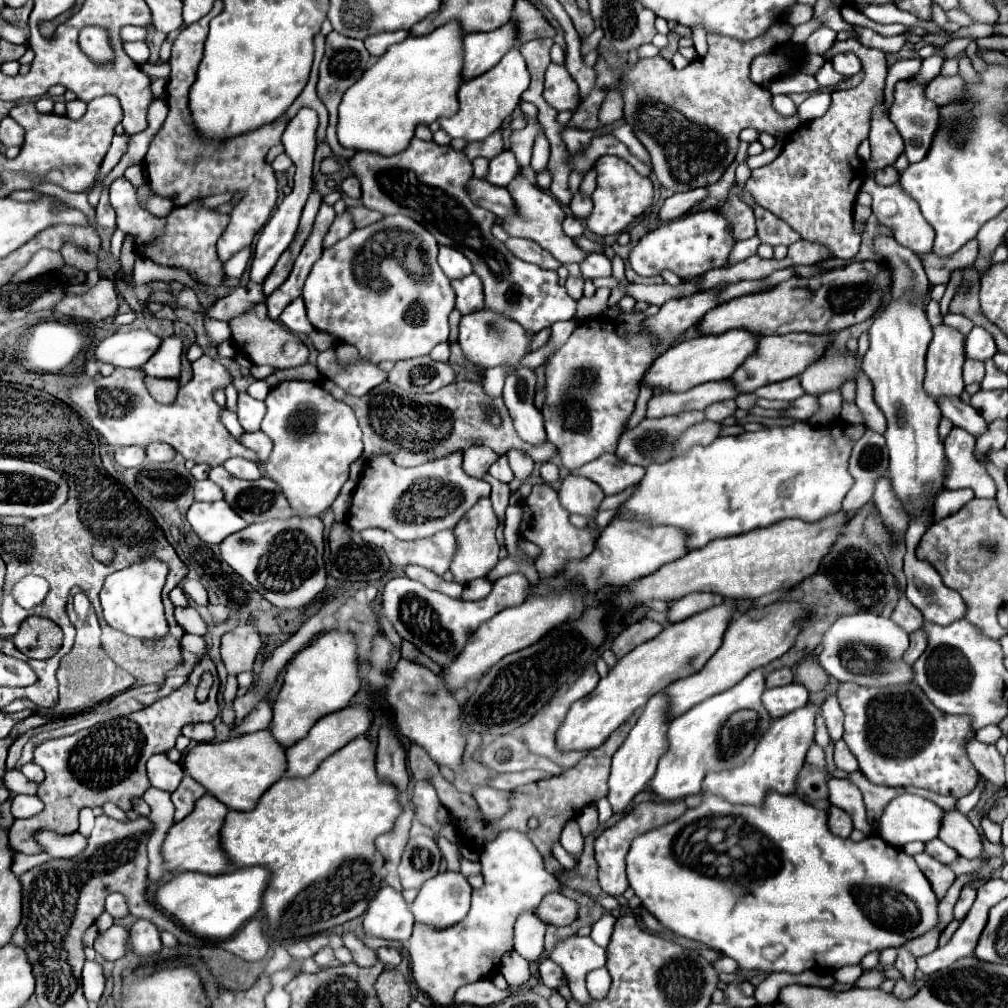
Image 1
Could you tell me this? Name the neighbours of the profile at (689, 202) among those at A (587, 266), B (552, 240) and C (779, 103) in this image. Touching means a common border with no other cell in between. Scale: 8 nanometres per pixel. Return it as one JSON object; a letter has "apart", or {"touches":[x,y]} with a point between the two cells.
{"A":"apart","B":"apart","C":"apart"}

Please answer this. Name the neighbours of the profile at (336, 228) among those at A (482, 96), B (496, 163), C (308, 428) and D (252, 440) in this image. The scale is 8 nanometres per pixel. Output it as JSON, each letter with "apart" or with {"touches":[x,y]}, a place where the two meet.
{"A":"apart","B":"apart","C":"apart","D":"apart"}

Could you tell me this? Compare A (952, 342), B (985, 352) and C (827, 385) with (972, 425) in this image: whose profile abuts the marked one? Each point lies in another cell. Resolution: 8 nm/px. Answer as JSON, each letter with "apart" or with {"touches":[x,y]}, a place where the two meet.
{"A":{"touches":[948,395]},"B":"apart","C":"apart"}

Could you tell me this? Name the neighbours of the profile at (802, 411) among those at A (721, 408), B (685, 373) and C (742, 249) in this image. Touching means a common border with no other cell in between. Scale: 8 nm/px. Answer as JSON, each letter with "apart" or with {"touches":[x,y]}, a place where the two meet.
{"A":"apart","B":"apart","C":"apart"}

